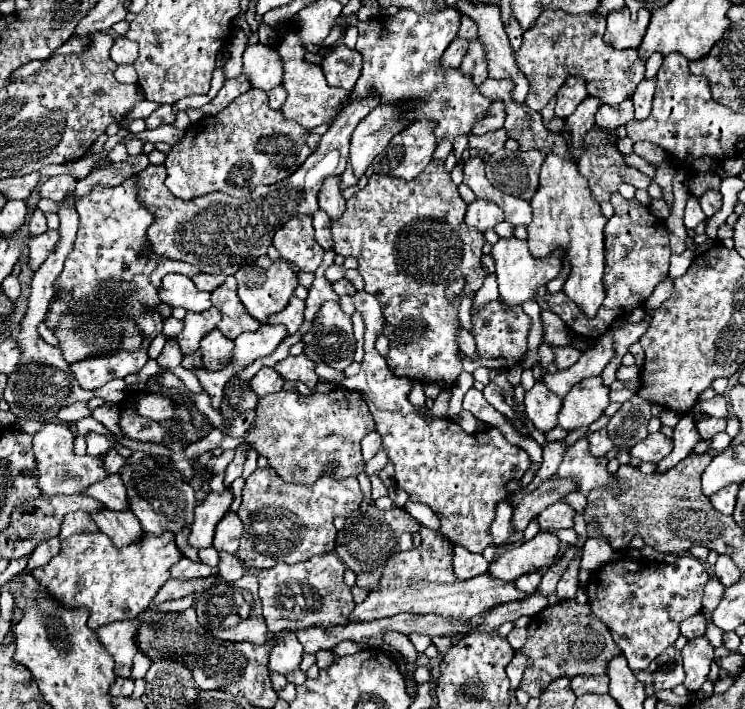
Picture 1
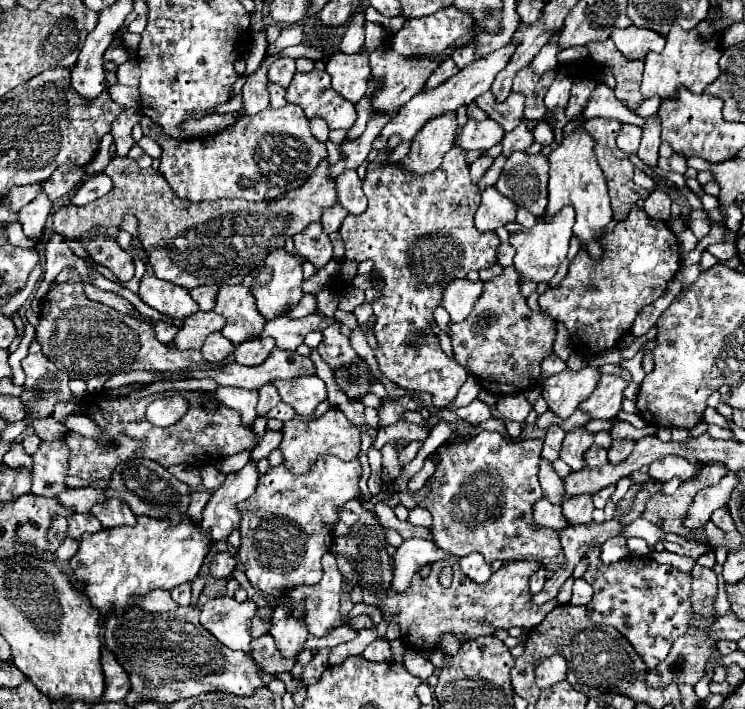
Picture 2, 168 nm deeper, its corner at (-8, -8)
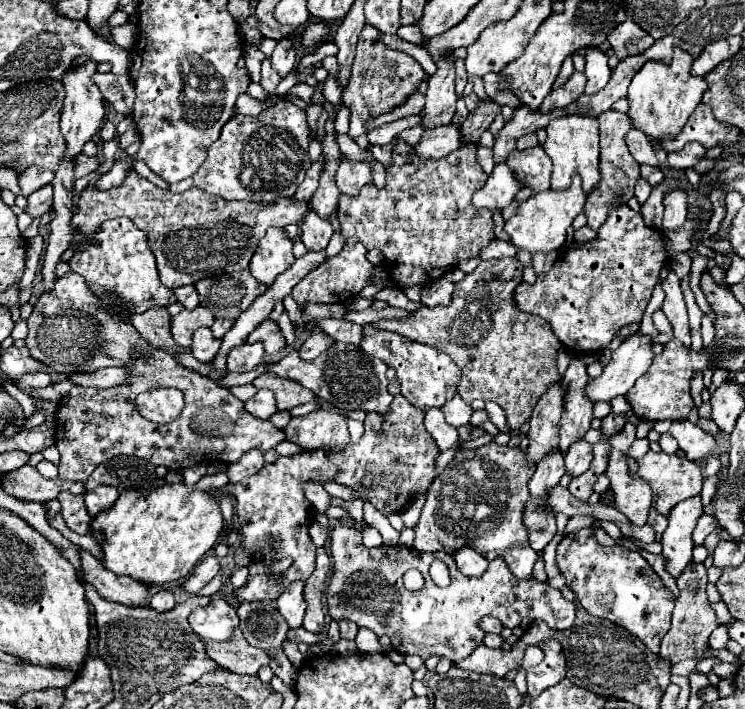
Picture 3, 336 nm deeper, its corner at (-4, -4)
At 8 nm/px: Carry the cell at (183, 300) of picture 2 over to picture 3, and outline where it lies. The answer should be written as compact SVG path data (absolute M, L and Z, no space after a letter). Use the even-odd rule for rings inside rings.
M128 217L104 221L98 233L92 235L92 245L88 249L76 251L68 265L72 267L72 271L82 275L94 295L102 297L106 303L110 303L110 293L122 297L120 309L112 309L112 313L120 315L122 319L126 319L126 313L132 311L144 313L152 307L168 307L170 303L178 301L174 291L160 283L156 259L146 243L146 233L142 233Z

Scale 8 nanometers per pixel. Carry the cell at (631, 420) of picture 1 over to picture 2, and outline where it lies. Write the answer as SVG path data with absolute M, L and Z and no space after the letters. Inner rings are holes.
M616 439L612 449L608 451L608 463L618 465L622 461L626 461L626 457L632 453L634 449L634 441L632 439Z

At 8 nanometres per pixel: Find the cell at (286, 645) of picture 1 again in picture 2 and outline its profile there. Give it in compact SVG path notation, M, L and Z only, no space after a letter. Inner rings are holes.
M290 605L276 607L272 621L274 627L270 633L278 643L278 649L284 657L296 657L302 651L304 641L308 637L306 625L302 625L302 621L298 621L298 617L290 613Z

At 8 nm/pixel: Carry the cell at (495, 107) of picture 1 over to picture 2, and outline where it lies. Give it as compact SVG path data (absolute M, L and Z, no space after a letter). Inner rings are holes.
M492 119L484 121L466 121L462 133L456 137L456 145L470 151L470 149L490 149L500 143L504 137L504 129L496 125Z

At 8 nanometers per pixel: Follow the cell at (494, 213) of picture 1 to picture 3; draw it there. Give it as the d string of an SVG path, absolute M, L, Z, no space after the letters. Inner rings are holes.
M500 163L494 167L486 185L474 193L472 205L476 209L502 211L504 207L508 207L512 203L514 195L520 191L520 187L522 187L522 183L514 179L508 165Z

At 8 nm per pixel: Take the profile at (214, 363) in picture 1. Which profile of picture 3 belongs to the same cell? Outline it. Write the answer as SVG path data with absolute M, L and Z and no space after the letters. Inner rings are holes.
M200 327L192 337L192 347L190 349L192 349L192 353L198 361L210 363L220 349L220 339L216 339L208 327Z

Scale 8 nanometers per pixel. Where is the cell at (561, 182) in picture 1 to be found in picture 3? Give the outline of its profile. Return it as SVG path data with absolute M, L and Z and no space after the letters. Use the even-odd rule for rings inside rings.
M566 115L562 119L550 121L546 127L548 139L544 143L546 155L552 159L552 189L564 191L572 183L572 175L580 175L584 193L592 193L600 183L600 167L598 167L598 121L594 117L582 115Z

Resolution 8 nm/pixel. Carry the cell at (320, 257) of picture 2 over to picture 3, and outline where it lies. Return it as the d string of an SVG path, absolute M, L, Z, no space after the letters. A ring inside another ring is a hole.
M308 211L300 223L300 241L308 251L324 251L332 237L332 227L328 221L322 221L314 211Z

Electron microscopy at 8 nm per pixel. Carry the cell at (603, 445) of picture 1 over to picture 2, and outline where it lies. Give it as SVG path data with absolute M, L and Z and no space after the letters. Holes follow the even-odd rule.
M592 445L588 451L586 451L586 467L590 469L596 469L596 467L602 467L608 463L608 457L606 457L606 449L598 447L598 445Z

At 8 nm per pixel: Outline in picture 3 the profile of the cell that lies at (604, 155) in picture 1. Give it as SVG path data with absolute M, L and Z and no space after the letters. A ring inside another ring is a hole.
M608 109L608 111L600 113L596 119L600 123L600 175L602 175L602 179L598 183L598 189L594 189L594 193L588 195L588 201L584 205L584 213L588 217L588 227L592 227L594 231L598 231L604 225L604 221L612 209L628 203L634 197L634 183L640 177L640 165L638 165L638 161L634 161L634 157L630 157L626 143L624 143L624 135L632 127L630 117L626 113Z

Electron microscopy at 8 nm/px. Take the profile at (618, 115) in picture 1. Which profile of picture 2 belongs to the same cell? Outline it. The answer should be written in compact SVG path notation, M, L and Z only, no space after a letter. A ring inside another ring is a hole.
M622 125L622 131L618 135L618 147L624 151L624 153L630 153L634 155L638 151L638 145L640 145L640 139L642 139L642 129L636 127L636 125Z

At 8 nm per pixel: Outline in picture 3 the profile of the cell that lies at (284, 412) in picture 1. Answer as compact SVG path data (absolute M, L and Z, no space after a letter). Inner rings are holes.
M324 409L290 419L290 423L284 427L284 435L302 451L342 451L350 443L346 417Z

